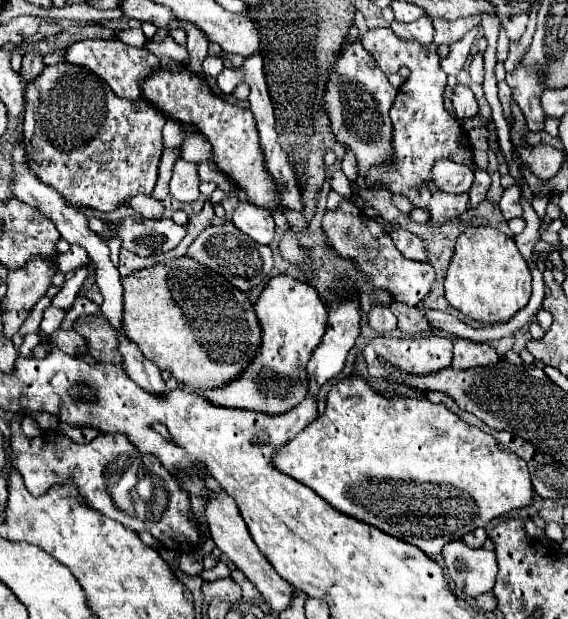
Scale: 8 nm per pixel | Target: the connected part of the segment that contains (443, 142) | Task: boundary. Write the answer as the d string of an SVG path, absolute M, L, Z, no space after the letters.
M456 19L456 21L434 21L434 43L430 47L422 47L420 43L406 41L394 35L390 27L370 29L362 37L364 49L376 59L376 65L384 69L390 77L400 67L410 69L410 77L400 85L396 101L390 109L392 119L392 159L390 169L372 167L364 181L366 183L384 183L392 193L402 193L410 199L414 207L424 207L430 213L428 225L440 227L448 223L450 217L458 217L468 209L468 193L450 195L434 185L432 167L438 159L452 159L456 163L466 163L474 167L474 149L468 141L466 131L462 125L450 117L444 107L444 89L446 89L446 73L440 69L440 57L436 53L438 45L446 43L452 45L460 41L476 23L478 19Z

